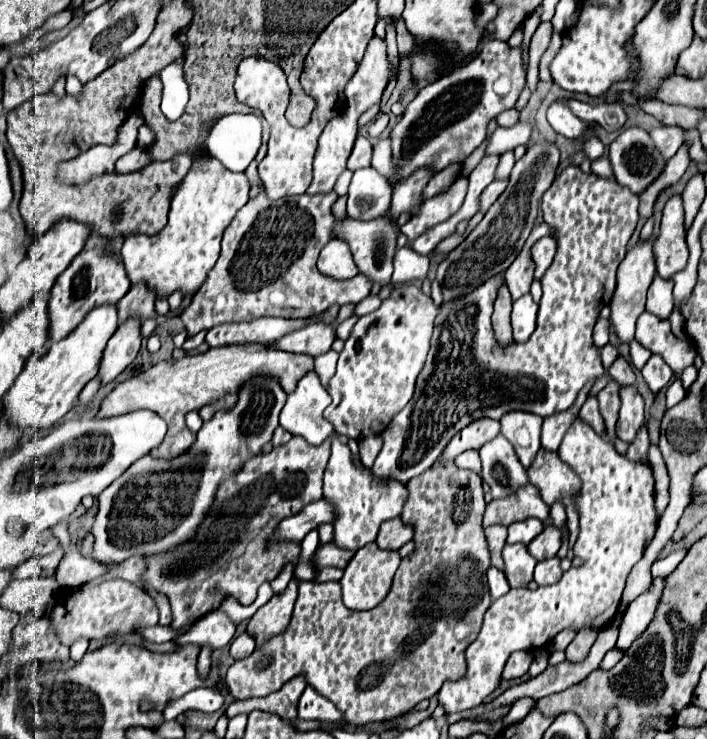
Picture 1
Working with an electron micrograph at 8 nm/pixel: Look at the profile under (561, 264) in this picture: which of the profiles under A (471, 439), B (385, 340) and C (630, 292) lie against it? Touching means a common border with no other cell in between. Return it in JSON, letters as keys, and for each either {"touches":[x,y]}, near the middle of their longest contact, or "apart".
{"A":{"touches":[463,427]},"B":{"touches":[418,374]},"C":{"touches":[615,277]}}

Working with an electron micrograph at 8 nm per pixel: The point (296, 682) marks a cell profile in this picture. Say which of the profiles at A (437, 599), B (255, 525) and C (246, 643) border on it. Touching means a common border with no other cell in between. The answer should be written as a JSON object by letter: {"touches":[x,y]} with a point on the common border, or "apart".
{"A":{"touches":[277,689]},"B":"apart","C":"apart"}

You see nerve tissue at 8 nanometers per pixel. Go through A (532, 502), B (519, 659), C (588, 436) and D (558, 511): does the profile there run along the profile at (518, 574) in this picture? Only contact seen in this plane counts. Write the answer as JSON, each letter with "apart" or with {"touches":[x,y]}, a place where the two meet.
{"A":"apart","B":"apart","C":{"touches":[518,586]},"D":"apart"}

